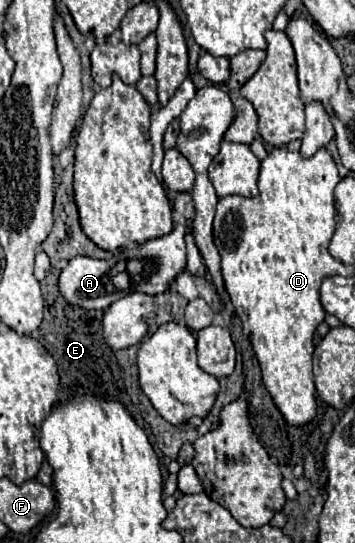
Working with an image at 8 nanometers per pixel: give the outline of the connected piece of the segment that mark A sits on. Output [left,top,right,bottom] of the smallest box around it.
[59,224,189,310]

